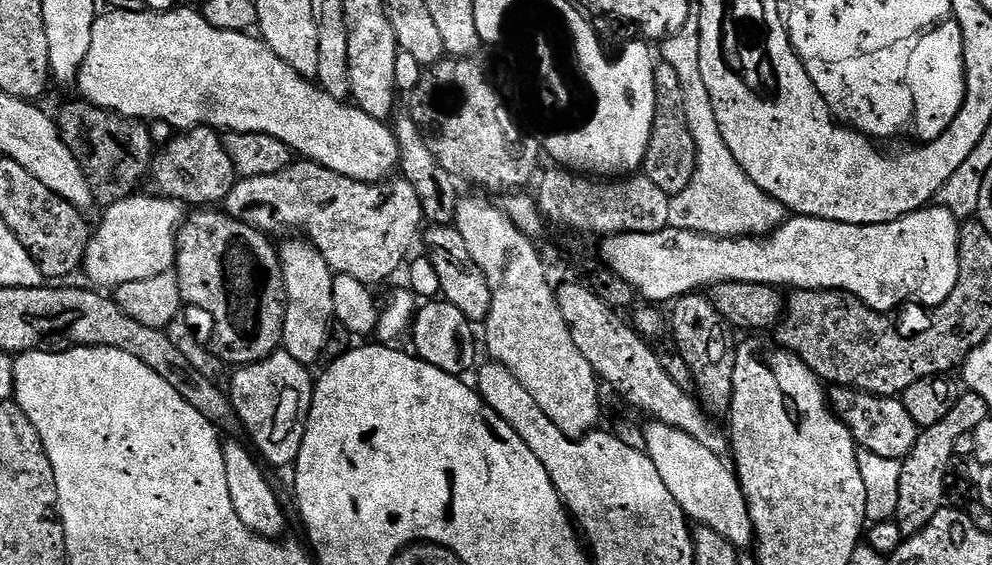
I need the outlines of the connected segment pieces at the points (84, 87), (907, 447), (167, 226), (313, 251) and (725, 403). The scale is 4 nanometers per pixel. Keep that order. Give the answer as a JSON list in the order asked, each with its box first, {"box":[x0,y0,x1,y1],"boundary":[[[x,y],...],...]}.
[{"box":[78,8,400,184],"boundary":[[[176,8],[173,12],[134,12],[135,10],[108,10],[108,13],[97,15],[95,32],[92,35],[92,46],[86,62],[80,68],[78,85],[85,101],[89,104],[97,104],[107,112],[116,112],[120,116],[130,116],[134,120],[153,122],[152,120],[165,120],[172,130],[191,130],[194,128],[214,128],[230,132],[261,132],[270,134],[270,138],[278,138],[288,148],[291,148],[297,157],[312,160],[315,164],[326,166],[346,178],[364,180],[367,184],[377,183],[391,177],[397,171],[400,163],[400,147],[395,140],[393,129],[387,123],[378,118],[370,118],[363,110],[351,103],[330,98],[330,94],[323,92],[319,83],[313,82],[309,77],[298,74],[274,50],[270,50],[263,40],[247,32],[231,32],[230,30],[218,30],[205,18],[203,11],[192,8]]]},{"box":[828,386,922,462],"boundary":[[[836,386],[828,392],[828,402],[860,448],[870,450],[882,458],[894,458],[901,462],[910,454],[910,450],[914,450],[914,442],[918,442],[922,430],[914,422],[914,418],[910,418],[903,399],[875,396],[861,392],[858,388]]]},{"box":[82,194,186,290],"boundary":[[[159,194],[151,195],[127,196],[116,204],[107,205],[105,212],[108,213],[105,214],[100,229],[97,232],[95,229],[94,235],[89,239],[88,252],[84,255],[82,265],[83,275],[88,275],[97,289],[115,290],[126,282],[142,282],[146,278],[173,271],[176,263],[176,238],[186,212],[179,200],[170,200]]]},{"box":[279,238,334,366],"boundary":[[[292,238],[279,245],[280,265],[288,295],[286,322],[284,323],[283,351],[288,352],[305,366],[312,363],[324,352],[328,344],[328,331],[334,328],[334,275],[326,258],[304,238]]]},{"box":[670,294,737,418],"boundary":[[[704,294],[681,296],[671,305],[670,336],[676,339],[675,351],[685,359],[686,366],[692,373],[696,383],[696,393],[700,407],[713,417],[719,418],[732,407],[734,394],[734,362],[736,361],[737,337],[731,324],[726,323],[722,314],[714,310],[714,306]]]}]

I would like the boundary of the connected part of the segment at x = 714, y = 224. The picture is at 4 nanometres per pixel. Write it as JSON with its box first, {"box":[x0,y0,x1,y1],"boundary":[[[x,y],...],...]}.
{"box":[658,6,786,238],"boundary":[[[694,6],[686,18],[686,26],[678,30],[670,38],[659,45],[658,56],[663,63],[670,65],[678,74],[678,82],[682,82],[682,102],[686,106],[686,126],[694,138],[696,147],[696,169],[692,181],[678,195],[670,199],[669,228],[690,230],[703,236],[721,238],[763,238],[772,235],[786,219],[786,209],[782,202],[773,196],[767,196],[757,184],[738,166],[734,154],[730,154],[730,146],[726,146],[726,138],[722,138],[722,130],[718,128],[718,118],[714,116],[714,102],[710,98],[710,90],[702,78],[702,38],[700,37],[700,9]]]}

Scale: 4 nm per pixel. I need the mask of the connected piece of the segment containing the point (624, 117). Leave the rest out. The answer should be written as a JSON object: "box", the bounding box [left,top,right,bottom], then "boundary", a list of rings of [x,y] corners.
{"box":[544,38,657,178],"boundary":[[[633,38],[632,48],[628,48],[628,56],[624,56],[624,60],[616,64],[616,68],[608,68],[608,72],[596,72],[596,76],[592,76],[592,84],[596,84],[596,92],[600,92],[600,112],[596,112],[592,128],[549,135],[550,138],[545,142],[544,148],[548,151],[550,159],[560,163],[557,165],[561,169],[571,170],[577,174],[591,174],[596,178],[620,178],[625,174],[635,173],[643,165],[656,113],[654,74],[657,61],[654,59],[653,49],[651,52],[647,46],[649,47],[643,39]]]}

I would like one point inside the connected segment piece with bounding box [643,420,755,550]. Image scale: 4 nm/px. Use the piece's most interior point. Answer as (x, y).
(709, 493)

